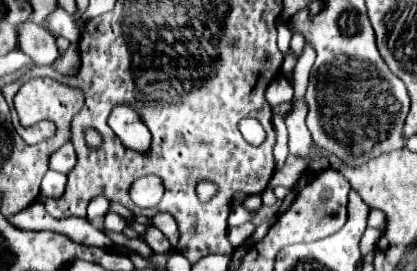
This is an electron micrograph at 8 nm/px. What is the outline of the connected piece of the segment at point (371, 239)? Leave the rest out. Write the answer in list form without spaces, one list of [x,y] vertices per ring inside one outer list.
[[[367,229],[365,231],[365,235],[363,235],[363,239],[361,239],[361,253],[363,255],[367,255],[367,253],[371,253],[371,251],[375,251],[375,245],[377,245],[377,239],[379,239],[379,233],[369,233],[371,229]]]

